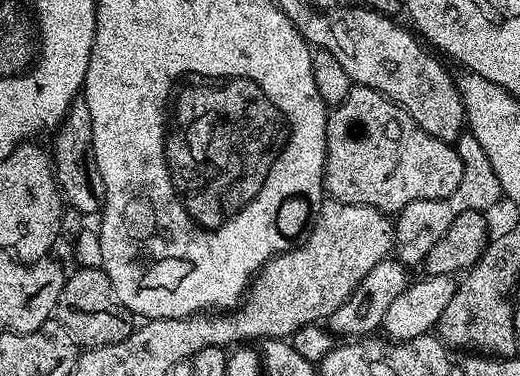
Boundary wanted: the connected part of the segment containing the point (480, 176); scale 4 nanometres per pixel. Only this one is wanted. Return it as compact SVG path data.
M465 133L456 140L454 146L458 157L462 157L464 162L464 172L462 181L458 181L458 189L454 189L450 197L442 197L434 201L410 201L410 205L403 207L395 216L394 243L396 248L394 255L409 269L415 269L419 263L421 266L427 260L430 249L434 249L442 233L446 233L446 229L454 225L454 217L458 217L458 213L467 211L488 213L491 212L490 209L496 202L501 202L500 182L494 175L494 168L490 165L486 153L482 153L482 145L478 145L473 135Z

